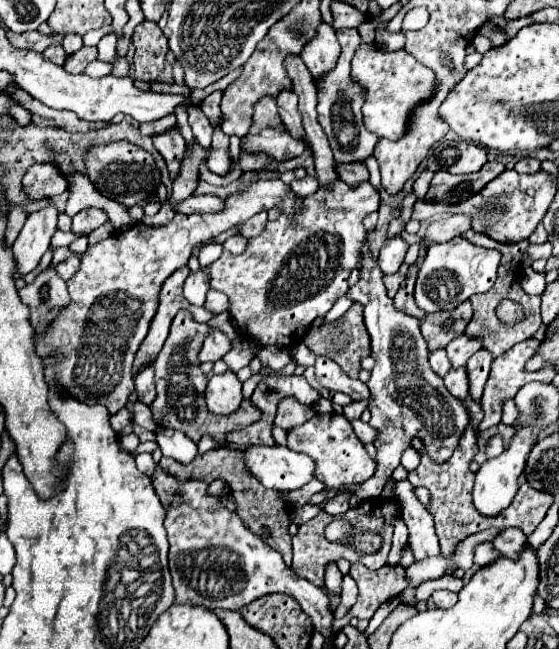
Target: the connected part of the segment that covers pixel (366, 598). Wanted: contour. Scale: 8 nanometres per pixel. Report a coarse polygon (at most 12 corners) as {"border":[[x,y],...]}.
{"border":[[352,563],[360,593],[352,611],[334,621],[340,631],[352,617],[372,619],[376,609],[408,587],[402,567],[372,571]]}

